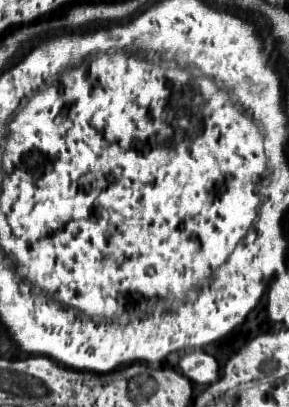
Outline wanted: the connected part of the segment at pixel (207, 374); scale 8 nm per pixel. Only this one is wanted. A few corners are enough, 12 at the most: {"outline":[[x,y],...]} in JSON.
{"outline":[[202,351],[180,359],[182,375],[194,383],[214,383],[218,363]]}

